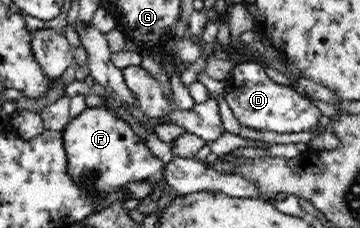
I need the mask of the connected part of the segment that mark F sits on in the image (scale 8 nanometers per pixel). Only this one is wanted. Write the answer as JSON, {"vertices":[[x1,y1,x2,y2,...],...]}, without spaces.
{"vertices":[[104,106,87,107,70,121,61,131,67,153,67,173,75,185,94,196,109,196,130,182,145,181,165,168,166,163,151,153,141,136,137,136,126,121]]}

